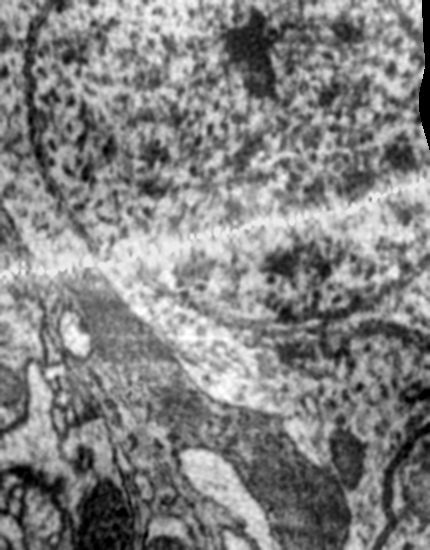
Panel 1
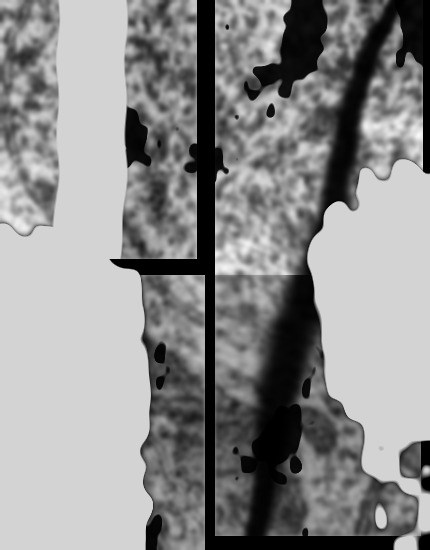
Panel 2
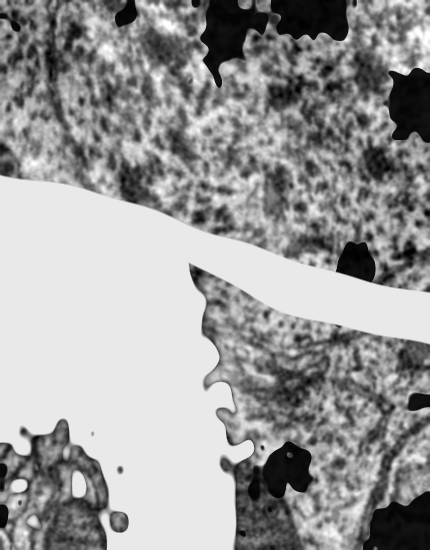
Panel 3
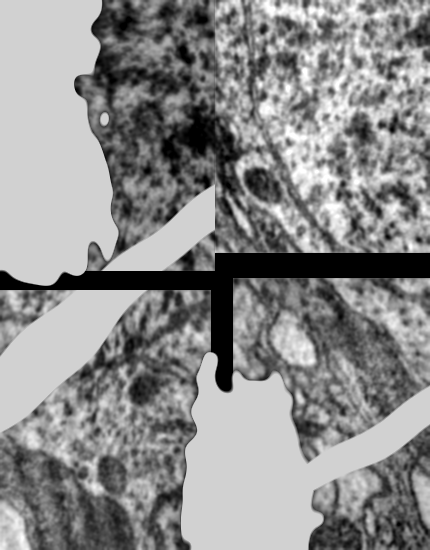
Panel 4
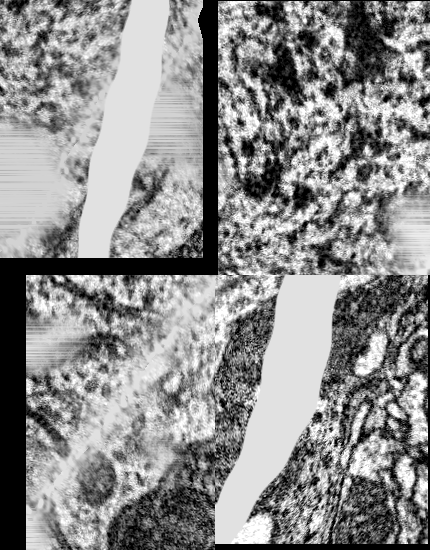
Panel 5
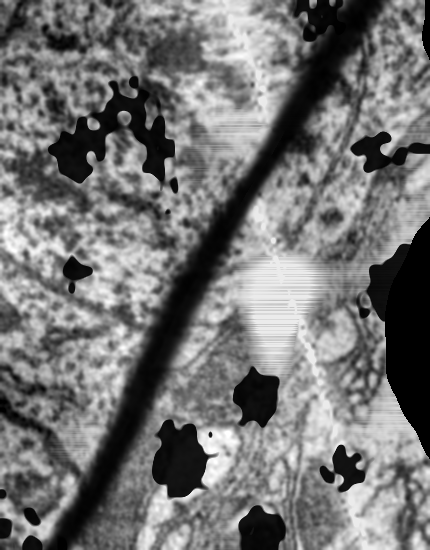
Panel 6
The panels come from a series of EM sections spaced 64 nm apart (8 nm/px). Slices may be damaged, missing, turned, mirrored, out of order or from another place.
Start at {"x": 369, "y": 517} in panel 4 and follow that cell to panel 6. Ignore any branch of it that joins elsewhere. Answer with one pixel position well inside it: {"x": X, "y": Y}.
{"x": 292, "y": 454}

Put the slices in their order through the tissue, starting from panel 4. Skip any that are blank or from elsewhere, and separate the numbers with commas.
4, 6, 1, 5, 2, 3

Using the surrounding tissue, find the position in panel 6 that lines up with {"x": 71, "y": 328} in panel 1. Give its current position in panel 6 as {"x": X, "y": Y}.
{"x": 341, "y": 330}

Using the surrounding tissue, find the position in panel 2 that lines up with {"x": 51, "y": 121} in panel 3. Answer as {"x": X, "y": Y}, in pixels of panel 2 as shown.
{"x": 15, "y": 170}

